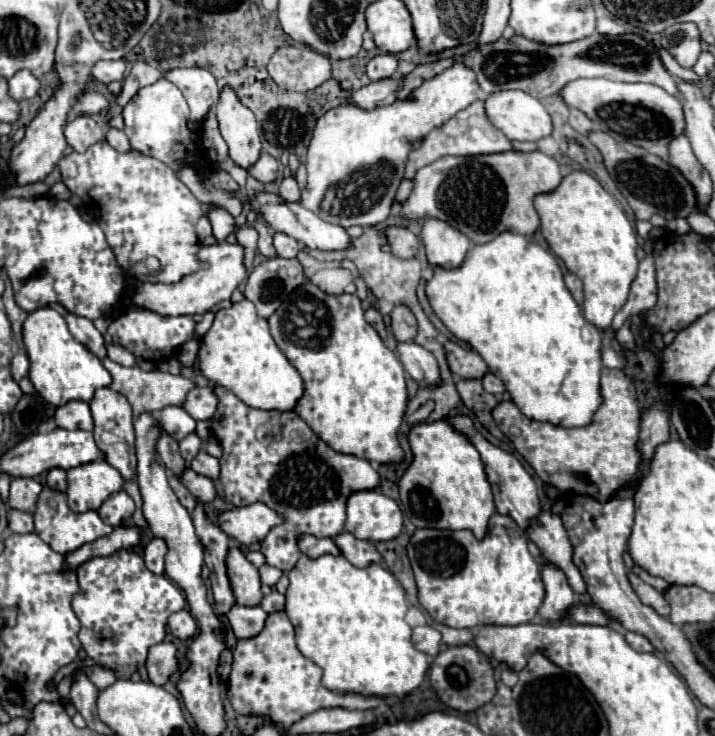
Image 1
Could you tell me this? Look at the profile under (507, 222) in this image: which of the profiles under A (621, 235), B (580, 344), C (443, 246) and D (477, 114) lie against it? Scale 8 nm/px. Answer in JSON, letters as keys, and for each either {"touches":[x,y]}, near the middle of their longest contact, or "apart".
{"A":{"touches":[535,207]},"B":{"touches":[499,233]},"C":{"touches":[451,226]},"D":{"touches":[460,155]}}

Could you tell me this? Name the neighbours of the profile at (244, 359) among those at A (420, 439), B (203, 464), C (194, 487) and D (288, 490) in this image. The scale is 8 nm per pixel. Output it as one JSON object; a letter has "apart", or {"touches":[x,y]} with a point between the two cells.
{"A":"apart","B":"apart","C":"apart","D":{"touches":[248,404]}}

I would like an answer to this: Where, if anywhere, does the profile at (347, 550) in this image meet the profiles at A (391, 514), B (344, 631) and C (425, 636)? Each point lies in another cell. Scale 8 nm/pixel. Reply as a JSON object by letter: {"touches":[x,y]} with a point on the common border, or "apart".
{"A":{"touches":[357,537]},"B":{"touches":[355,565]},"C":"apart"}

